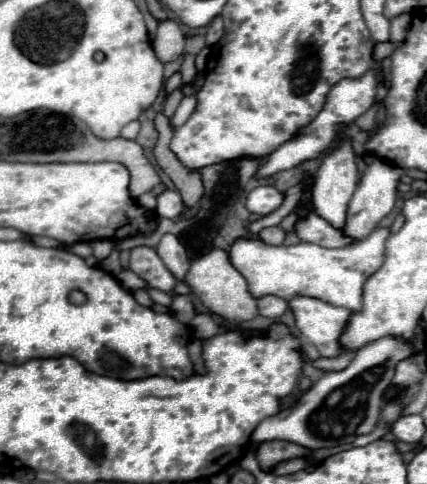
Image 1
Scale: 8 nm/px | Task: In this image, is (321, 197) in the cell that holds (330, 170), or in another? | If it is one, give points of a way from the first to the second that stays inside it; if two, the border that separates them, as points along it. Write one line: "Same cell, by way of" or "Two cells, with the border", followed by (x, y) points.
Same cell, by way of (325, 184)

